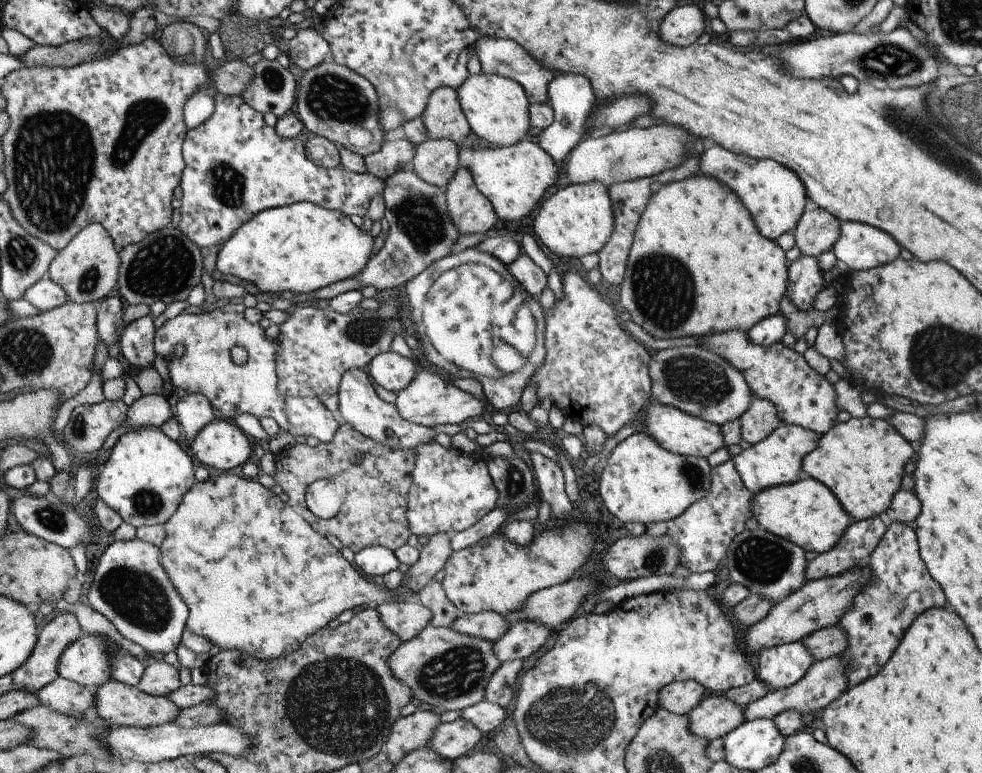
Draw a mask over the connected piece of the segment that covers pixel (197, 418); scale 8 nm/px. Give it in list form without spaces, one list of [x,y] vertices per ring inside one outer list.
[[[188,393],[180,397],[176,404],[176,414],[188,440],[195,440],[196,434],[215,419],[213,406],[204,394]]]

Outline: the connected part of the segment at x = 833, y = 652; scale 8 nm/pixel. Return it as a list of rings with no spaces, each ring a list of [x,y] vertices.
[[[831,626],[813,632],[801,640],[815,661],[838,657],[848,646],[848,636],[840,626]]]

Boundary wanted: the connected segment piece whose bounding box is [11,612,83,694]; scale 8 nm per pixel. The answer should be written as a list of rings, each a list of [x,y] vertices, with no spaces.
[[[60,613],[48,618],[42,627],[41,636],[38,636],[38,644],[34,648],[33,654],[29,656],[29,659],[20,668],[11,672],[13,689],[28,690],[28,692],[34,694],[34,692],[40,691],[41,688],[57,679],[59,677],[58,663],[61,660],[62,652],[70,644],[76,642],[82,633],[78,619],[73,613]]]

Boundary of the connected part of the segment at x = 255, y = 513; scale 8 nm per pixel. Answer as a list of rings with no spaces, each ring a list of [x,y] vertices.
[[[212,474],[206,481],[194,484],[192,488],[185,494],[182,504],[178,507],[176,514],[172,516],[168,522],[163,524],[166,532],[164,542],[160,544],[160,552],[162,552],[162,568],[166,568],[169,573],[170,580],[174,582],[174,586],[181,593],[182,600],[186,600],[189,605],[189,620],[186,623],[185,630],[198,634],[213,646],[226,650],[239,651],[243,656],[252,656],[257,660],[274,660],[278,656],[286,656],[290,652],[294,652],[300,648],[300,644],[308,636],[313,635],[328,626],[330,620],[338,618],[344,610],[358,608],[358,606],[375,607],[384,604],[384,602],[404,602],[406,598],[411,597],[414,593],[408,590],[406,586],[398,586],[396,590],[390,590],[386,586],[378,585],[372,579],[364,580],[348,562],[339,550],[336,550],[325,536],[313,528],[297,510],[293,509],[288,503],[283,502],[278,495],[271,489],[264,487],[257,479],[241,478],[236,474]]]

